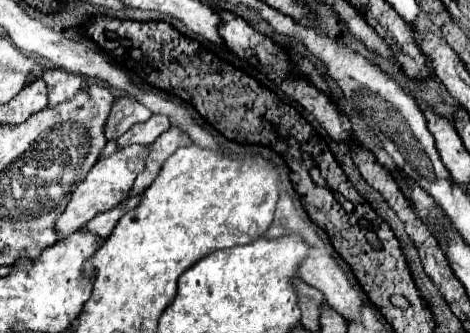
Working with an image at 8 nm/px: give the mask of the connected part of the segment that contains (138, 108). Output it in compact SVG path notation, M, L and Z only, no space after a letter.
M122 97L118 101L114 101L114 109L110 111L110 117L106 121L106 139L118 139L120 135L124 135L134 123L142 123L148 121L152 117L150 109L146 109L142 103L134 101L134 99L124 99Z

